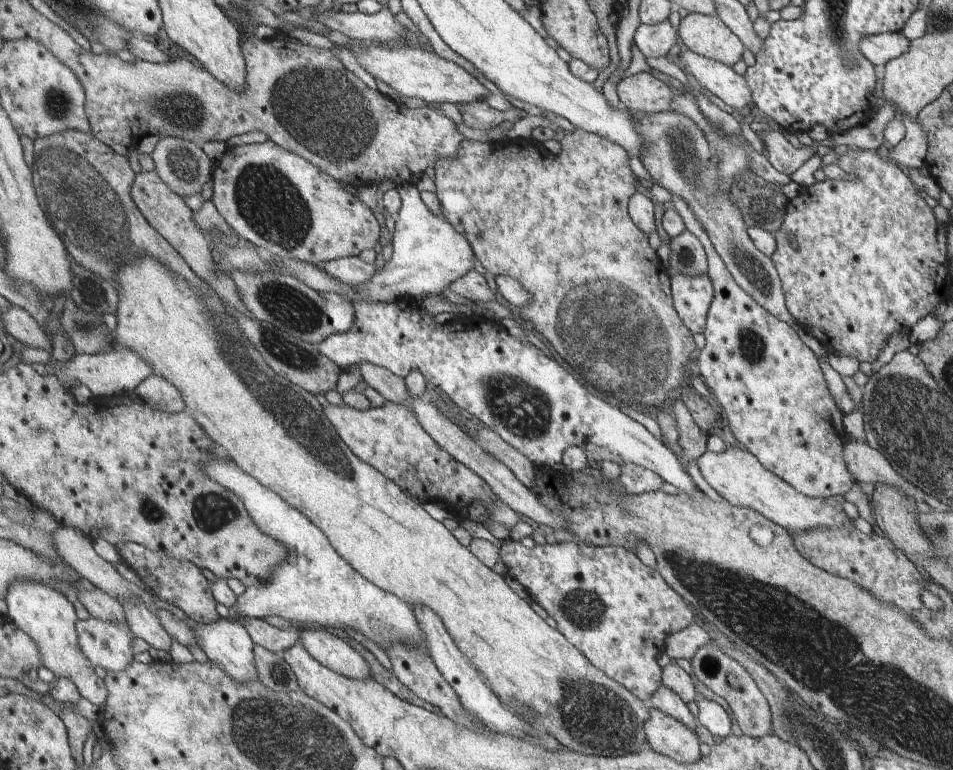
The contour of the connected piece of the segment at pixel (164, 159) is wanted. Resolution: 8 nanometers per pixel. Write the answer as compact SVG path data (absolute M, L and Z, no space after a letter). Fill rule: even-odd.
M177 137L160 138L151 155L158 177L181 198L201 193L204 183L211 179L214 162L206 156L199 143Z

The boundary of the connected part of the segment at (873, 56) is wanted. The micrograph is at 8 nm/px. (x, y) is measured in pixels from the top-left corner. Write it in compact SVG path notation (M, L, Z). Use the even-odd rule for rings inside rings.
M902 31L886 32L864 36L857 41L857 48L872 65L886 65L908 50L910 41L904 37Z

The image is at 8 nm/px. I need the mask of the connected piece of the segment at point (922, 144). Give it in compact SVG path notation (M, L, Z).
M904 114L900 116L900 119L905 126L905 136L898 146L890 148L890 160L896 162L904 170L907 170L908 167L918 169L926 167L928 132L924 130L924 126L918 118L912 120Z

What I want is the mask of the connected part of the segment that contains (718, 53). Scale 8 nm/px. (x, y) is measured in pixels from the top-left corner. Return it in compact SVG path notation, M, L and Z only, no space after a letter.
M690 13L678 26L680 44L705 58L727 66L741 65L744 44L717 16Z

